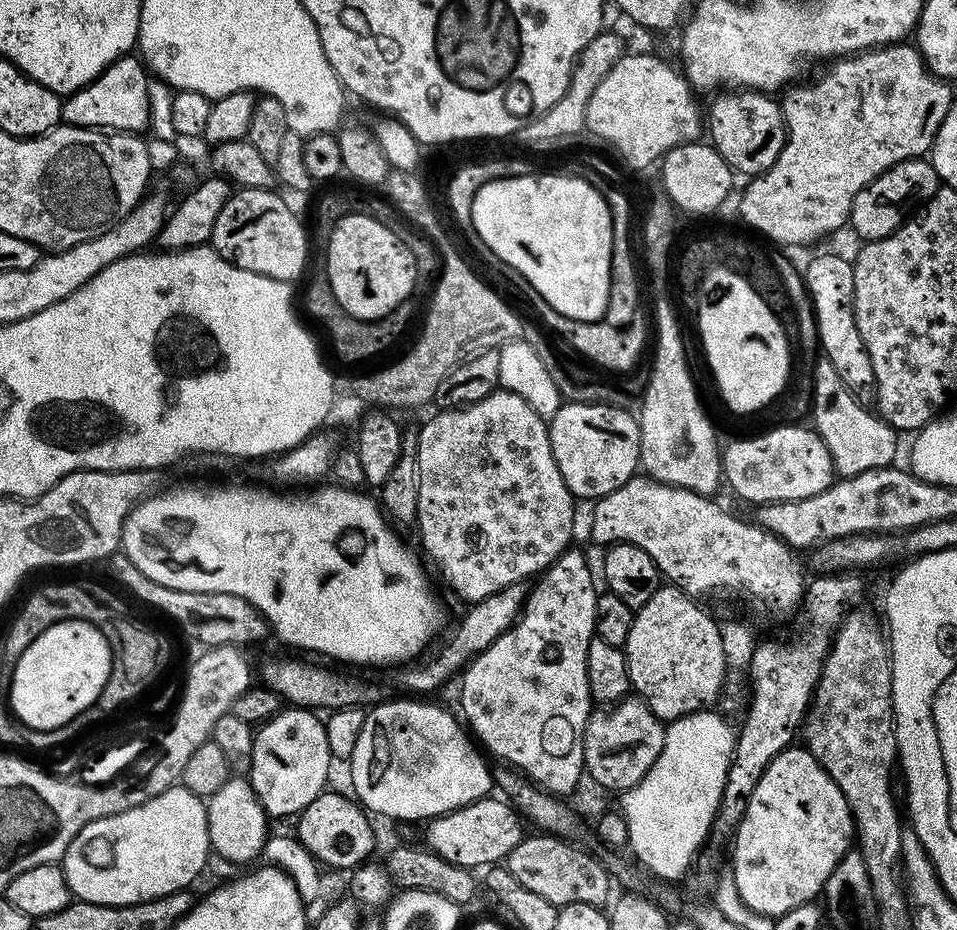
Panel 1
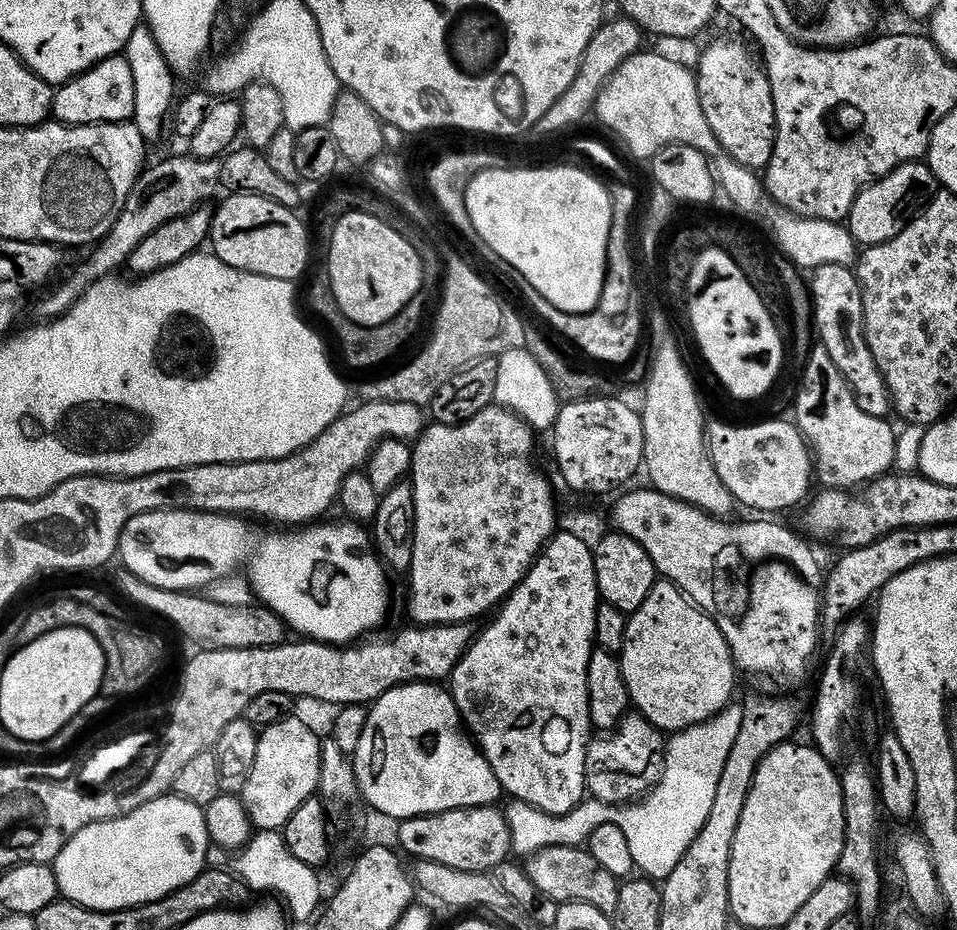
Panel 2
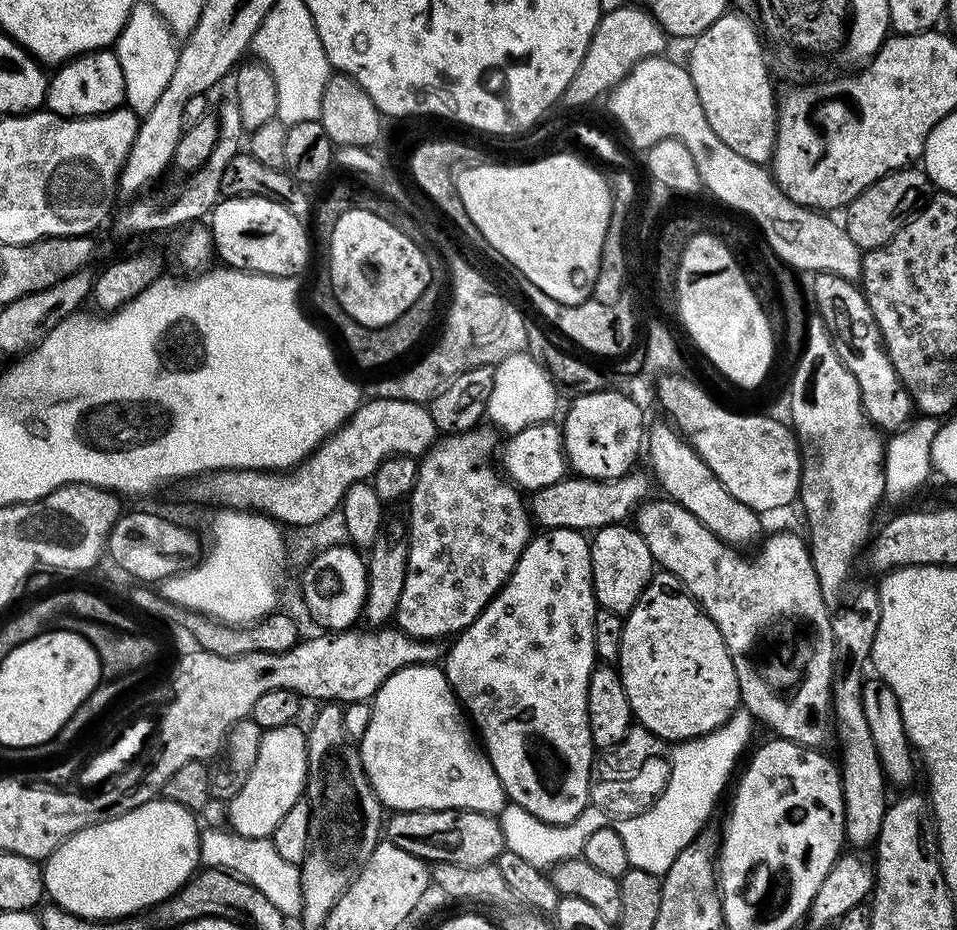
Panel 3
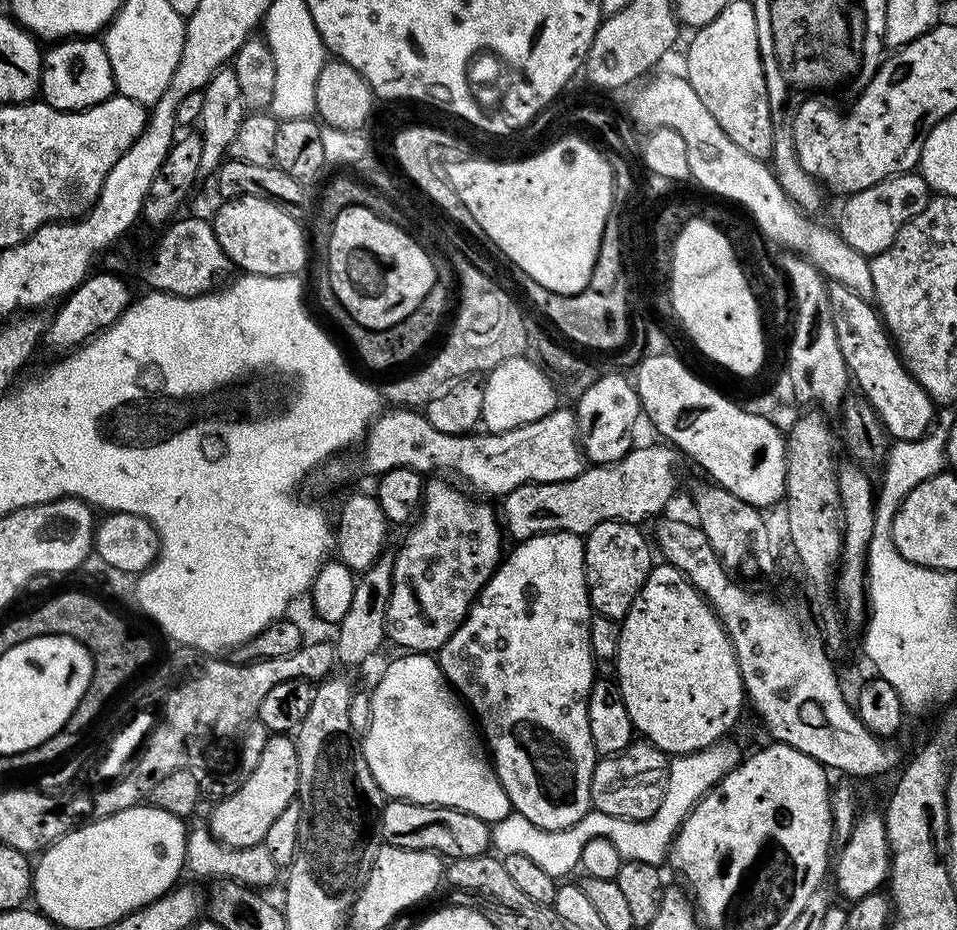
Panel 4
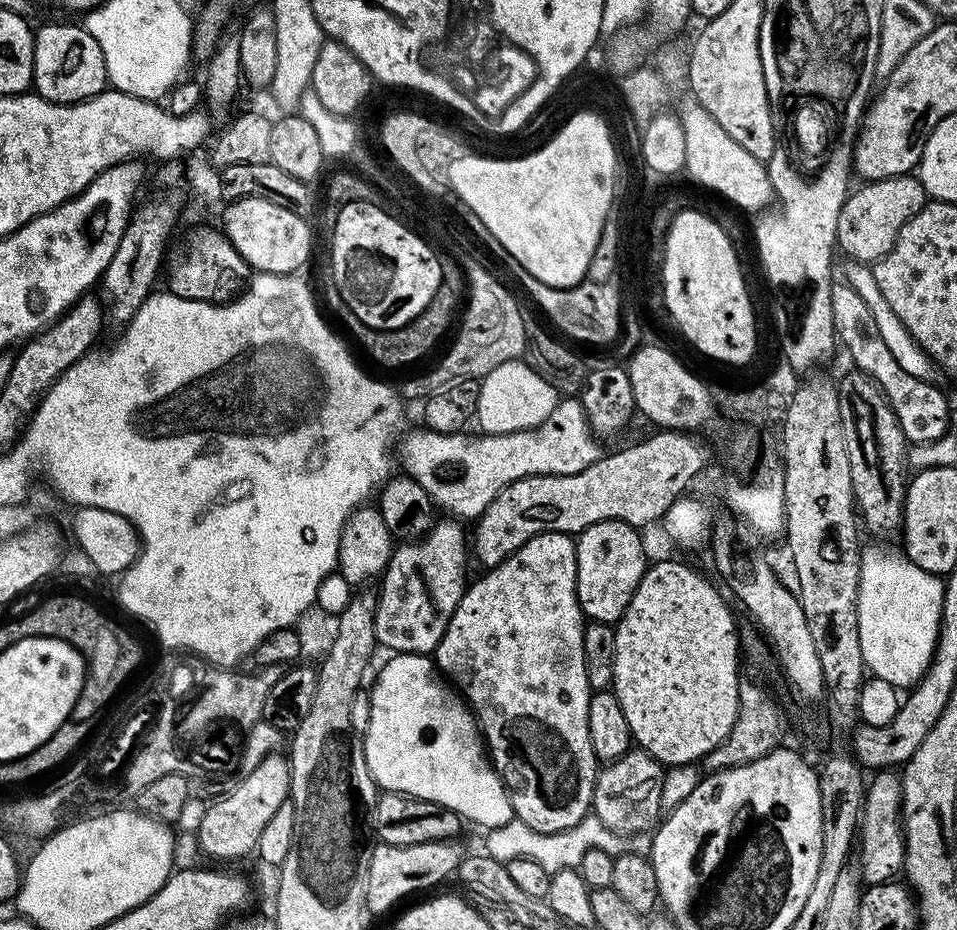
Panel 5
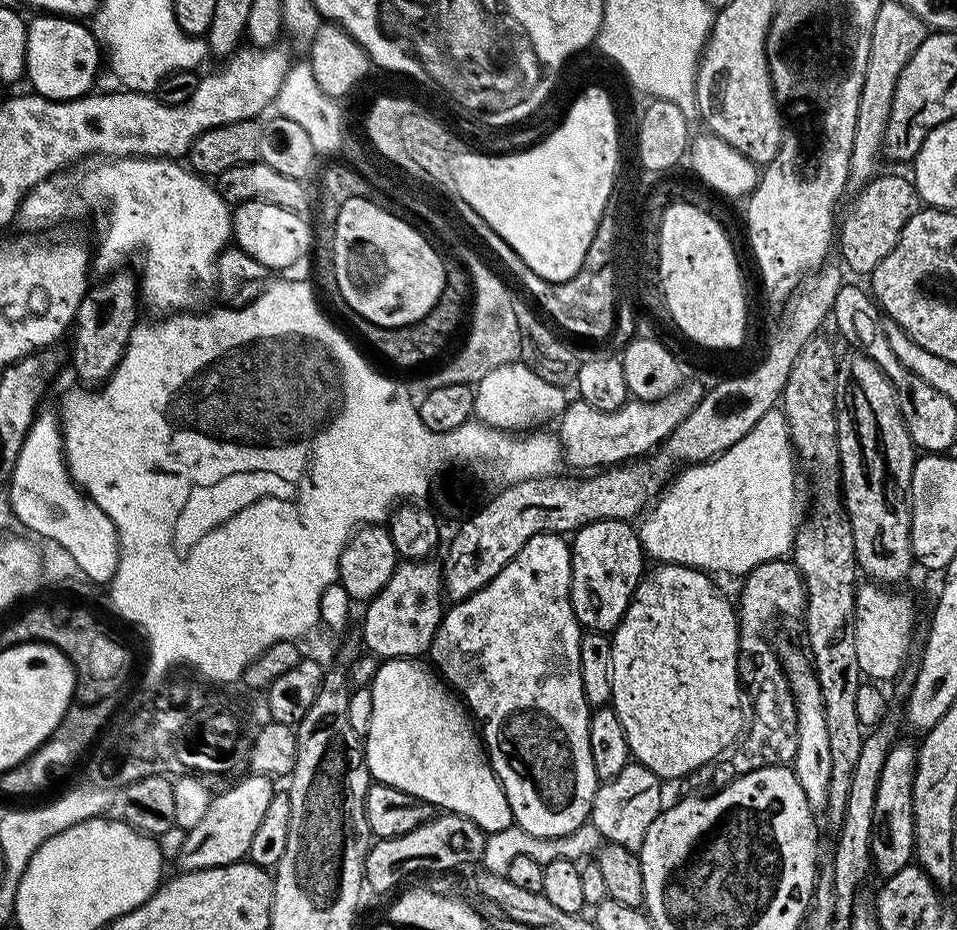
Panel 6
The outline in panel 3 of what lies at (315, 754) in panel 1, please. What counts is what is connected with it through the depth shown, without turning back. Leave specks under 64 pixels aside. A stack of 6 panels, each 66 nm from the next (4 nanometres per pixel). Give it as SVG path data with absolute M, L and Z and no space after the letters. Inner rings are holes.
M287 724L269 728L258 746L254 770L246 778L246 786L230 797L226 804L226 820L235 835L246 839L271 837L272 832L286 818L290 806L305 795L308 787L308 738L303 727Z

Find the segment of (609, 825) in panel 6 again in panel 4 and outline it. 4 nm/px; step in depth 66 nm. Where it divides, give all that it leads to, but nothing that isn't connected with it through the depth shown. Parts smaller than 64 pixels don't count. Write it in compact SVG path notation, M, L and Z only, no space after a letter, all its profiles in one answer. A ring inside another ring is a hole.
M643 738L632 743L613 756L601 756L594 766L590 794L592 808L601 816L613 816L623 820L645 820L653 816L662 806L662 794L668 781L670 757Z

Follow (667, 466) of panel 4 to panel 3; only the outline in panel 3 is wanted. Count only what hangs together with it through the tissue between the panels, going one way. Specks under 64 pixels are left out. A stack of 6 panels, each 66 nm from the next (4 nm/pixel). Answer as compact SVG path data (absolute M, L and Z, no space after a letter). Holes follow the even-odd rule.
M633 470L617 480L562 479L554 486L546 486L531 493L530 515L544 530L549 528L595 530L605 528L607 524L625 523L636 509L649 499L649 477L645 476L639 470Z

